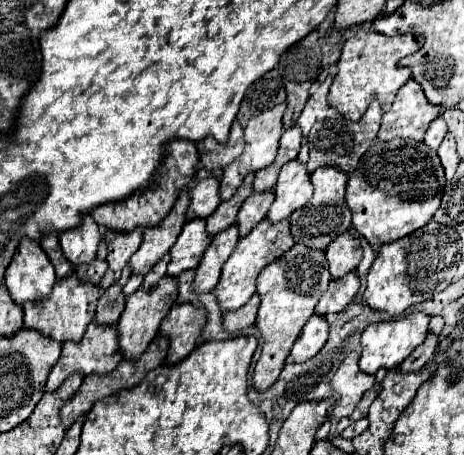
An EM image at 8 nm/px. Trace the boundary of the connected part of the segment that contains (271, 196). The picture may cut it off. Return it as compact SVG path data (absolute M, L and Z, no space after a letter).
M261 191L261 193L253 193L249 195L237 215L237 223L239 223L239 235L245 237L261 219L267 217L267 211L271 207L271 203L275 201L275 191Z

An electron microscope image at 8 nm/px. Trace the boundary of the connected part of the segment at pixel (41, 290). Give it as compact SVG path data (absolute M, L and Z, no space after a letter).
M23 237L5 271L5 285L13 301L19 305L27 301L41 301L51 293L55 281L55 269L41 245Z

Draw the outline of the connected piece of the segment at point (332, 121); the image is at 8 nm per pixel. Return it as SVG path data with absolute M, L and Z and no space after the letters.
M373 101L369 105L369 109L365 111L361 121L349 121L343 119L343 115L339 115L335 109L327 111L327 119L323 123L315 123L315 127L309 131L309 161L307 161L307 171L315 171L319 167L325 165L335 165L345 173L353 173L361 155L371 147L371 143L375 141L379 129L381 129L381 105L377 101Z

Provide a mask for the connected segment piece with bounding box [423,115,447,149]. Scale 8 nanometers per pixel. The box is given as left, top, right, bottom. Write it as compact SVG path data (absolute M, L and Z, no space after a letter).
M439 115L439 117L429 125L423 141L425 141L431 149L437 149L437 147L441 145L441 141L443 141L443 135L445 135L445 133L447 133L447 125L445 125L443 115Z

